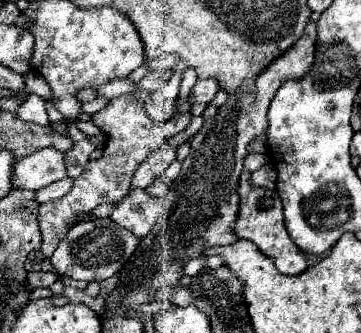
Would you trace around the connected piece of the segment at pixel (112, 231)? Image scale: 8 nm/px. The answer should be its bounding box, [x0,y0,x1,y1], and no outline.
[50,218,140,282]

